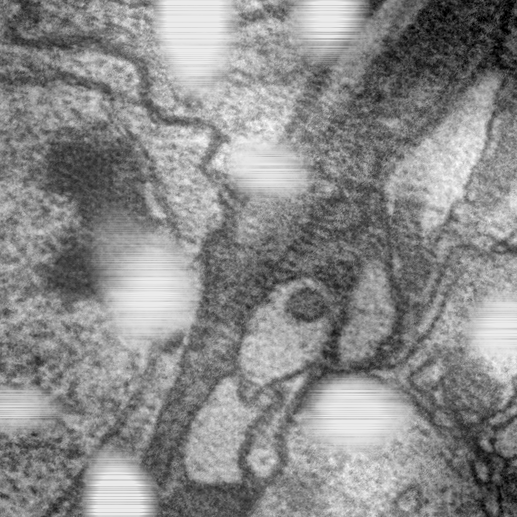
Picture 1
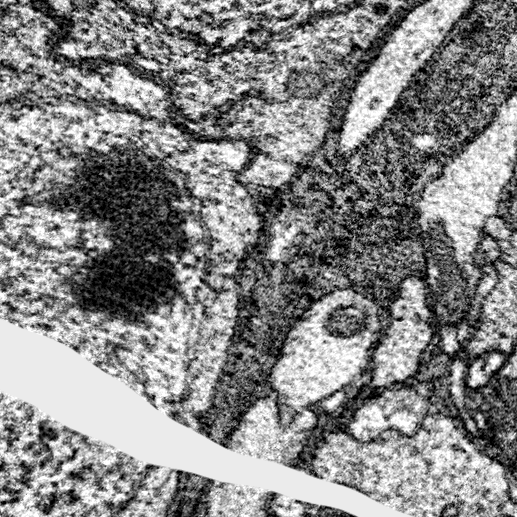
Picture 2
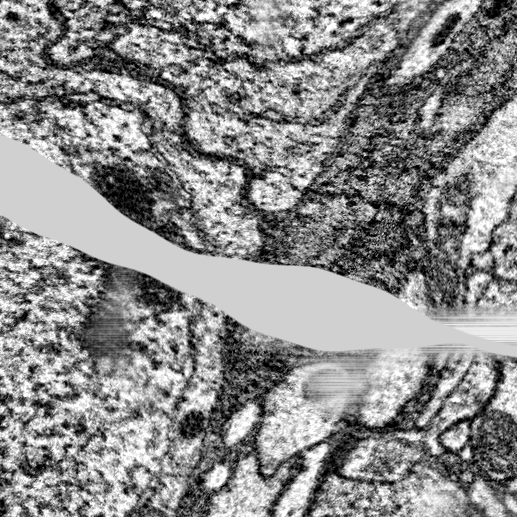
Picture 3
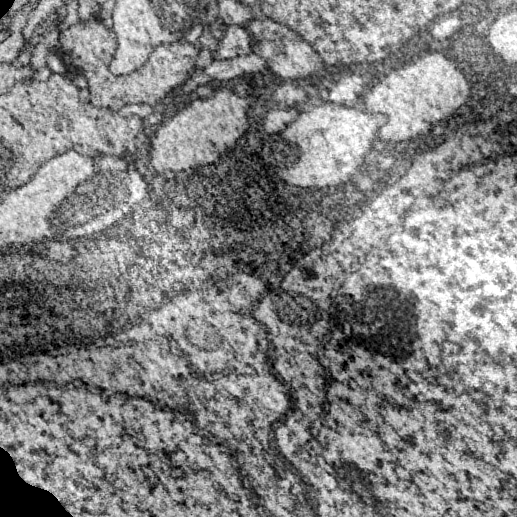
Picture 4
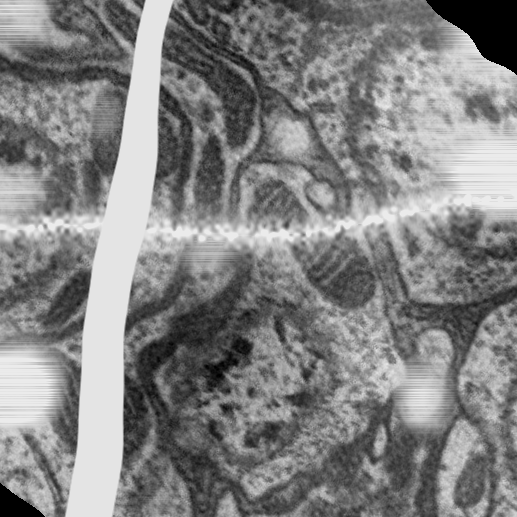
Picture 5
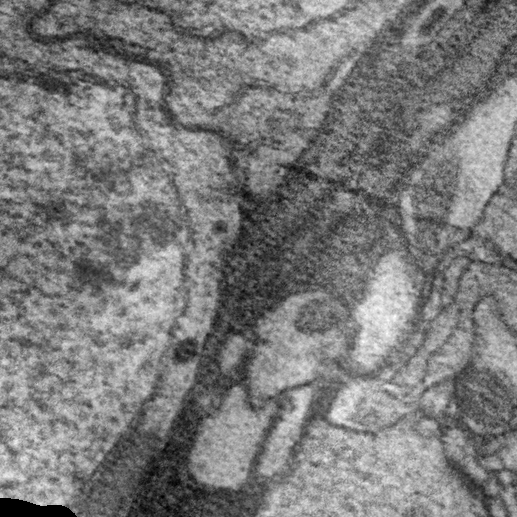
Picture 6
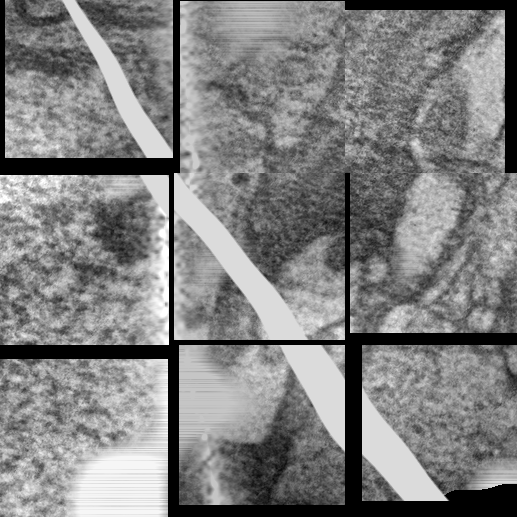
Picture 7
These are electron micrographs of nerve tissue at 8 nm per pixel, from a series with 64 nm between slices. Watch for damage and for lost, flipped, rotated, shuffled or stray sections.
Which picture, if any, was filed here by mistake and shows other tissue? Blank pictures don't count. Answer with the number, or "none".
5

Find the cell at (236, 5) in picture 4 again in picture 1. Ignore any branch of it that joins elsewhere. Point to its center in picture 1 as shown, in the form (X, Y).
(433, 373)

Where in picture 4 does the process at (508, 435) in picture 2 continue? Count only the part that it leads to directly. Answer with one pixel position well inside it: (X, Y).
(155, 0)

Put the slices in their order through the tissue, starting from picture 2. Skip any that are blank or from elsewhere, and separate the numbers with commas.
2, 1, 3, 6, 7, 4

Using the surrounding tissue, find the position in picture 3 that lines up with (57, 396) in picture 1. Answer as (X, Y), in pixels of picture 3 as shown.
(83, 463)

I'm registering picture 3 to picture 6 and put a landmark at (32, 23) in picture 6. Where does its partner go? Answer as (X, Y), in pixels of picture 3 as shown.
(45, 49)

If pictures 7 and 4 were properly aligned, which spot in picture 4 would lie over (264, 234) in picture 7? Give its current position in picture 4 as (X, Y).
(326, 217)

